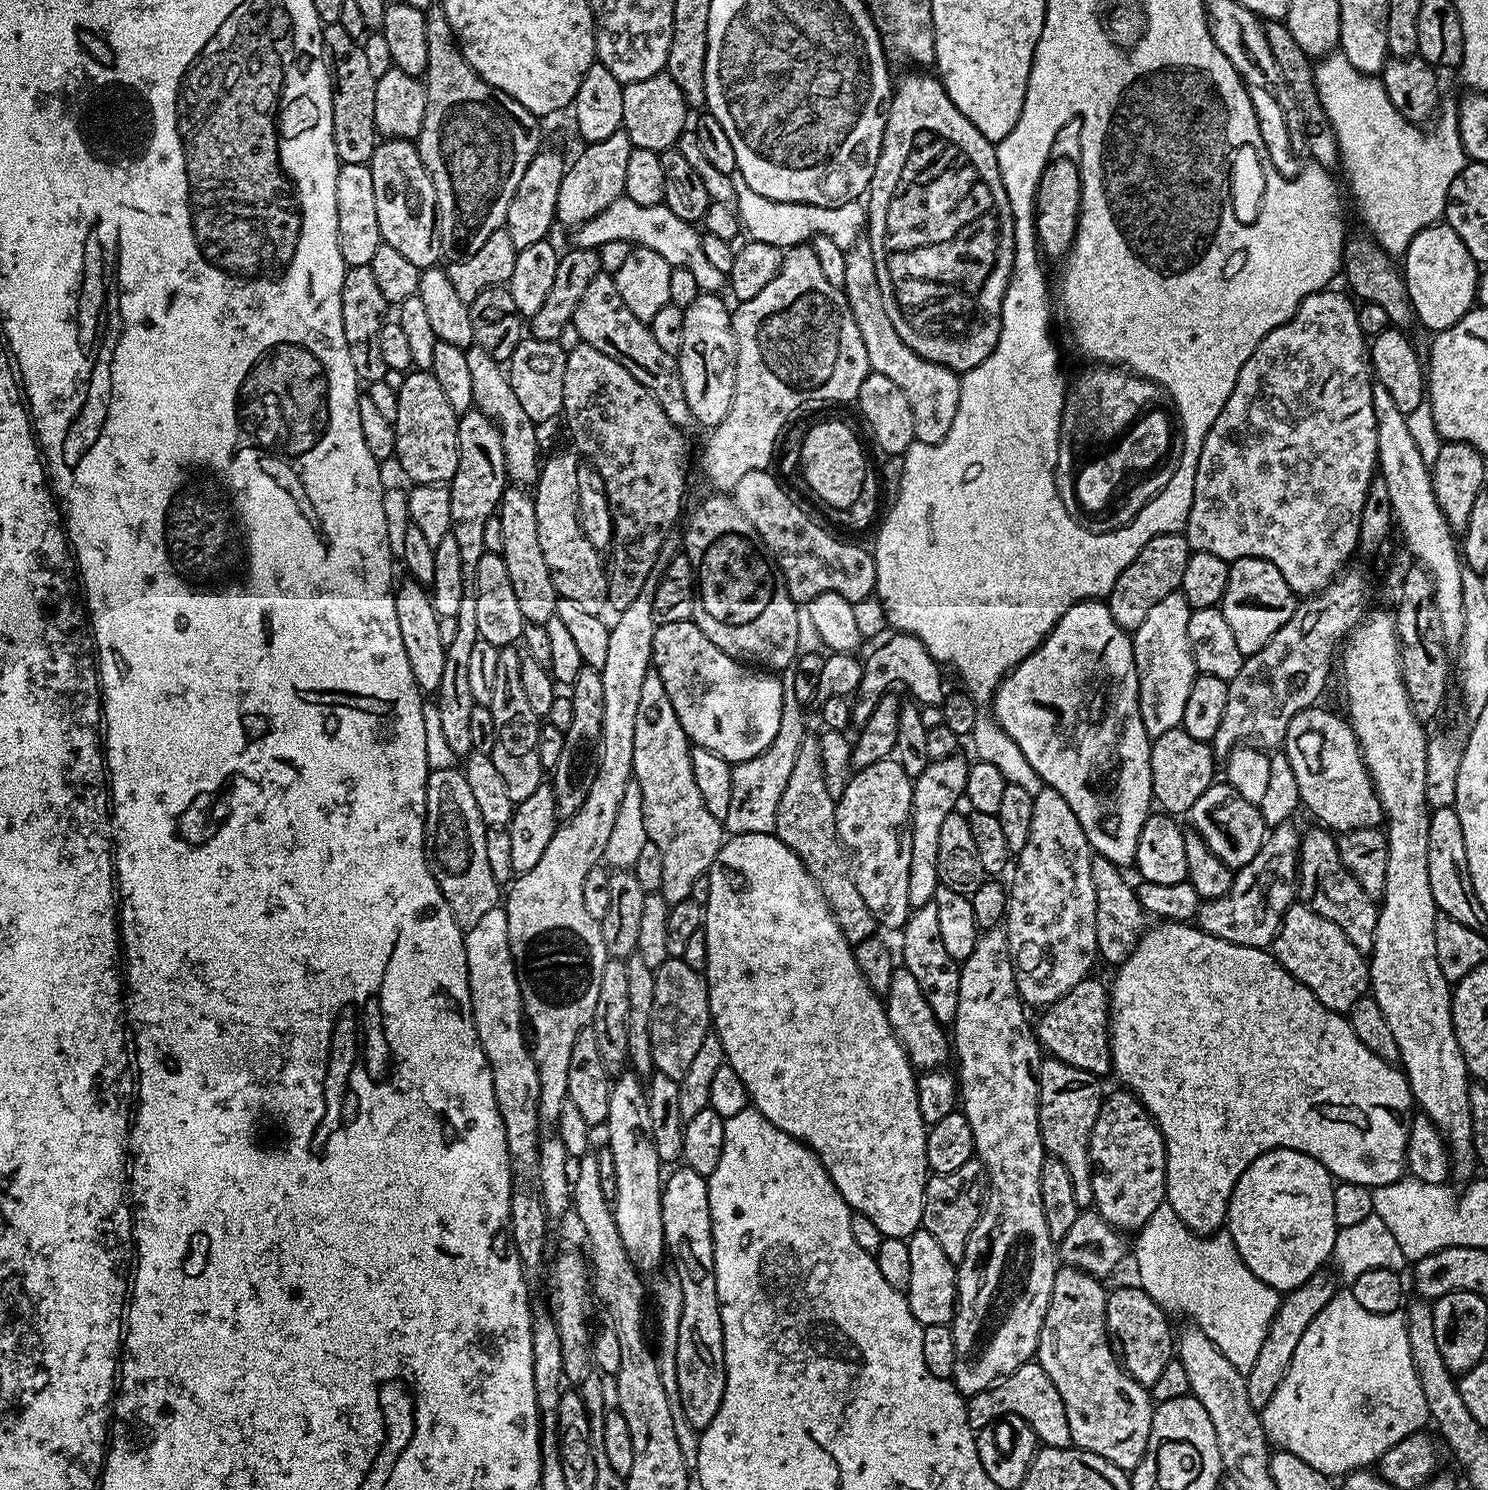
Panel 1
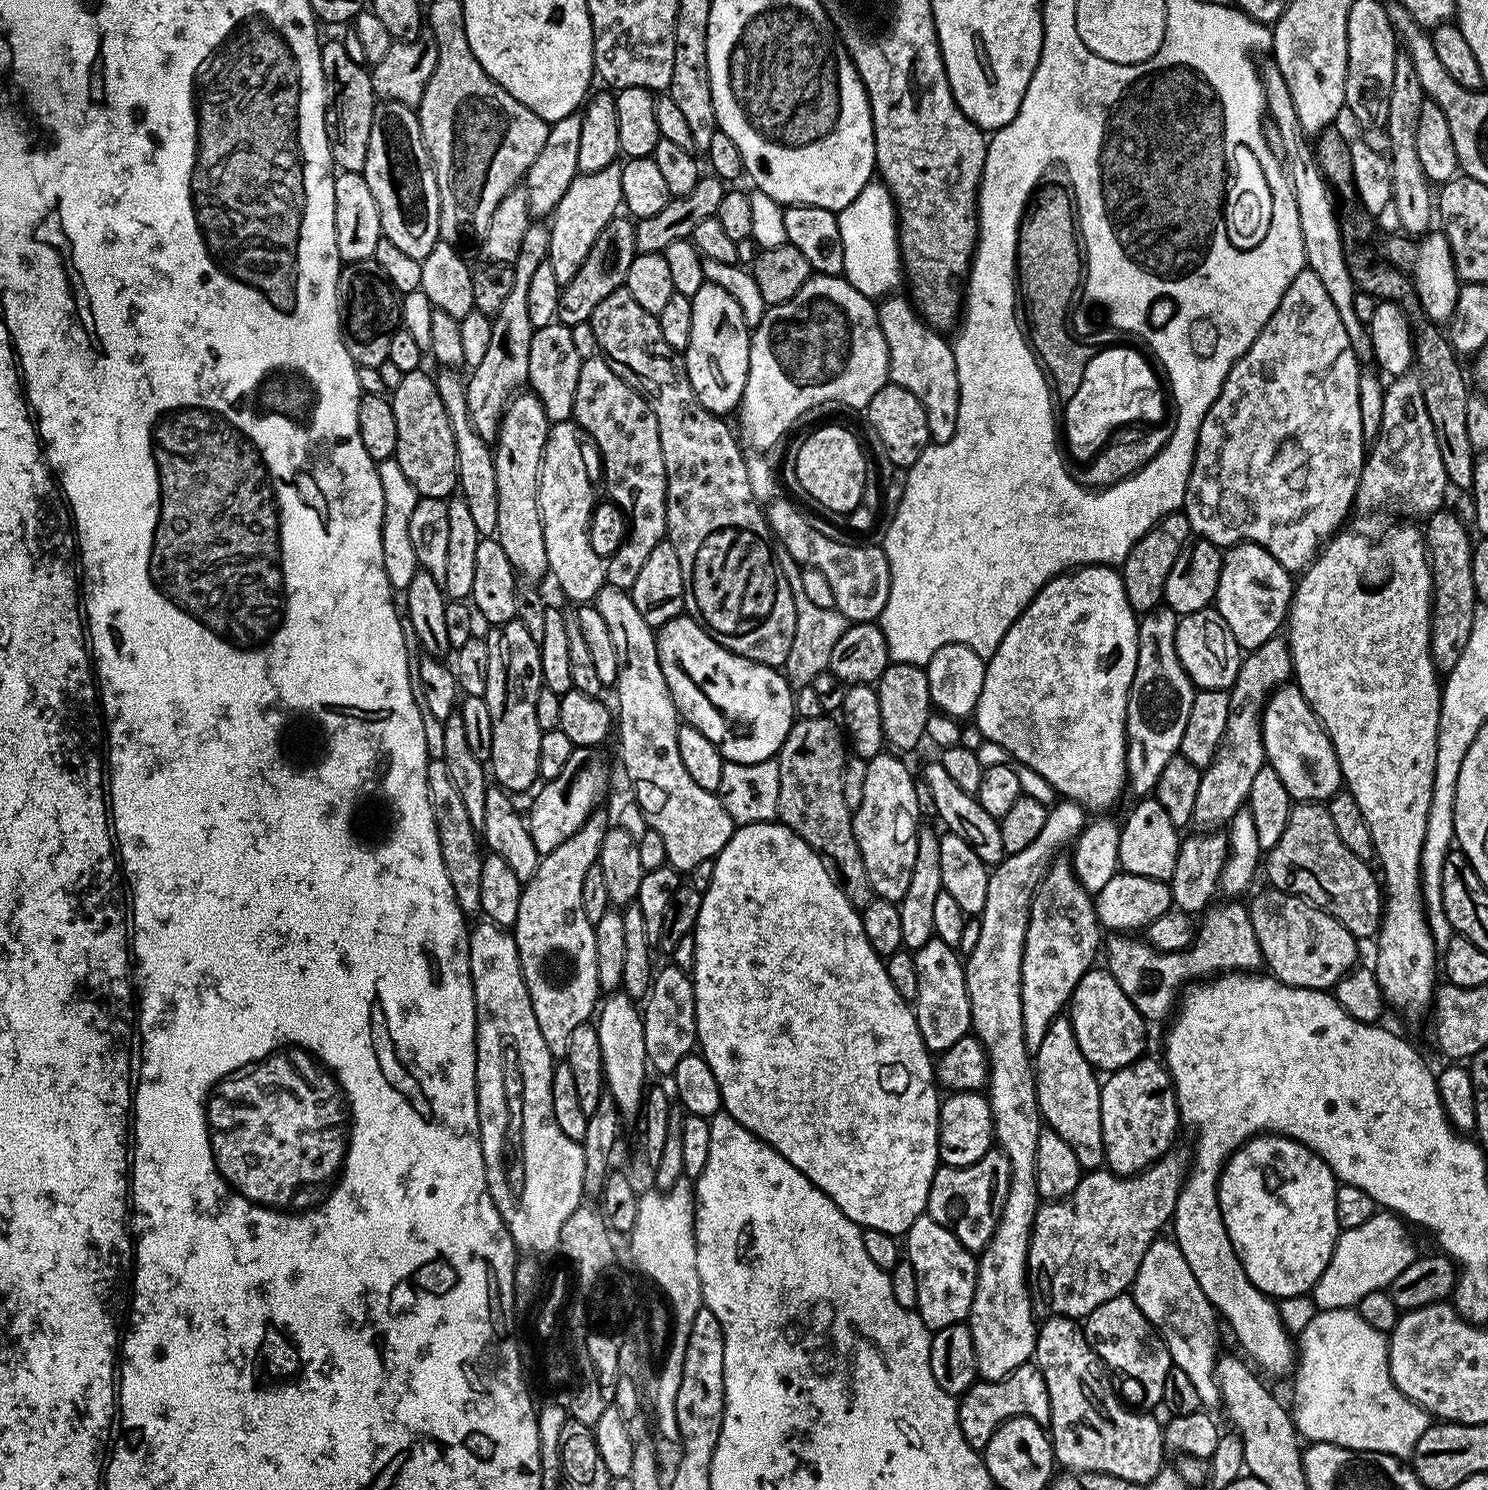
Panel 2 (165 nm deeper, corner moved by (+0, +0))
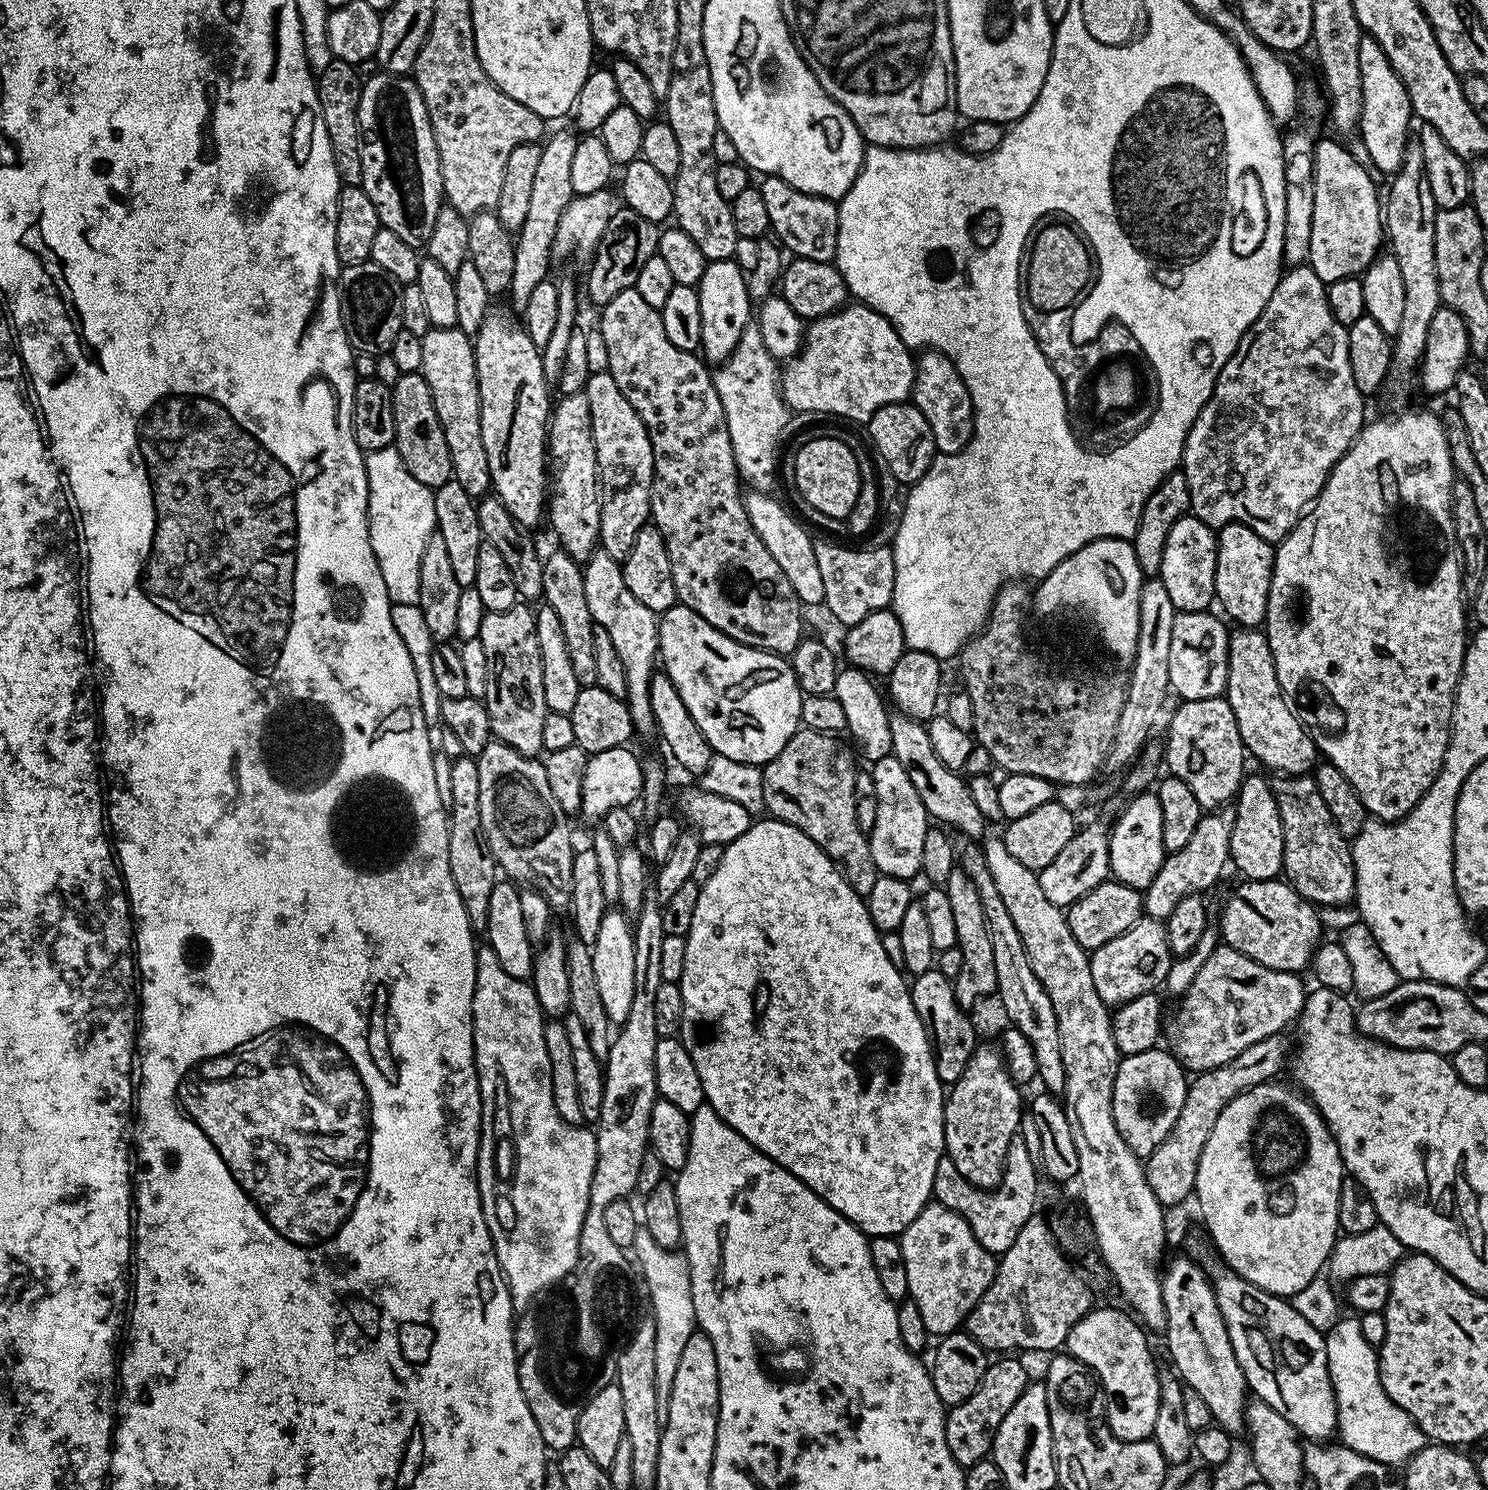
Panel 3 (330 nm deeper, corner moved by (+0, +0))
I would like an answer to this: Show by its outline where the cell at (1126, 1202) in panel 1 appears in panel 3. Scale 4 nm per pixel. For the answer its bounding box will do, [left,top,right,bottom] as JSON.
[1114,1046,1190,1158]

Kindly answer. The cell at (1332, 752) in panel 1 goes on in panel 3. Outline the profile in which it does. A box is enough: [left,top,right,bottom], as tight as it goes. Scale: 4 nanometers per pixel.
[1226,628,1318,776]

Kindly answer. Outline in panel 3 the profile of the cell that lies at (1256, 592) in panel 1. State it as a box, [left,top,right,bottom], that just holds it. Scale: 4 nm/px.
[1214,524,1276,629]

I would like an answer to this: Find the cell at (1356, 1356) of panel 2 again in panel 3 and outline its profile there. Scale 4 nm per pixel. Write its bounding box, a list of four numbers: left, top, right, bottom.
[1324,1318,1426,1466]

